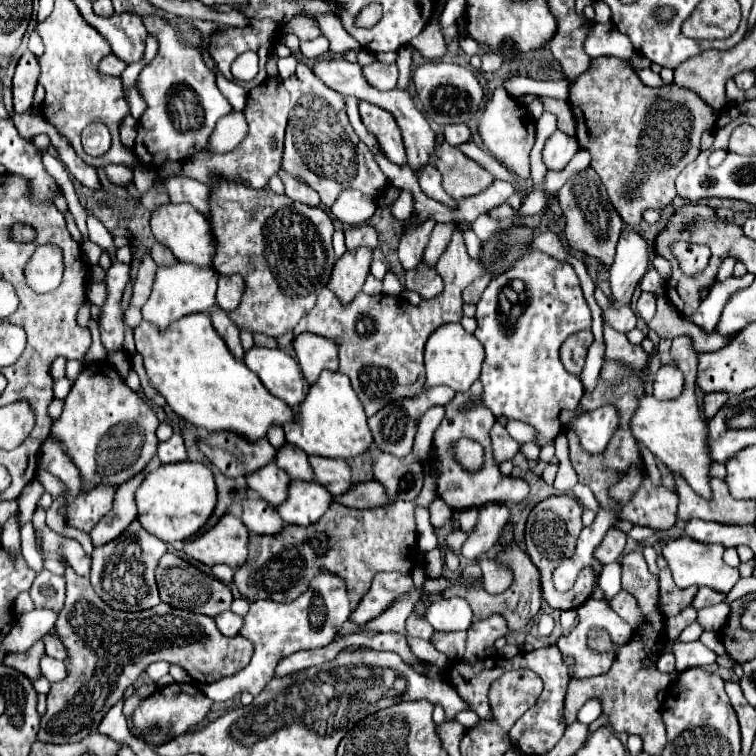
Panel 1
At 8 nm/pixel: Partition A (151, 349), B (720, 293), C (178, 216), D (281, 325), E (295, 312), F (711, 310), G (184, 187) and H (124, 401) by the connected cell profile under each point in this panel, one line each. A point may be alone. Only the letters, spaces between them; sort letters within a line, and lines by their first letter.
A
B F
C
D E
G
H

